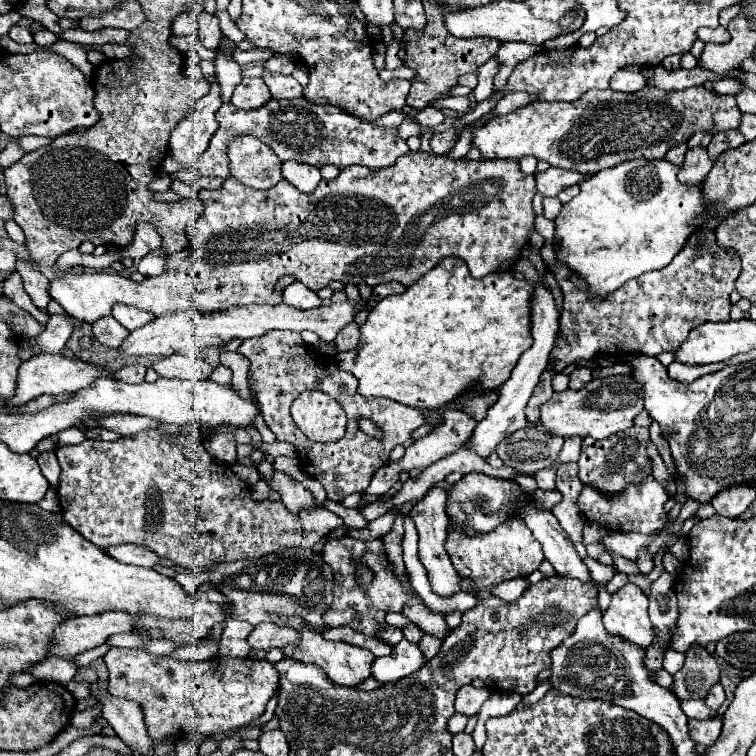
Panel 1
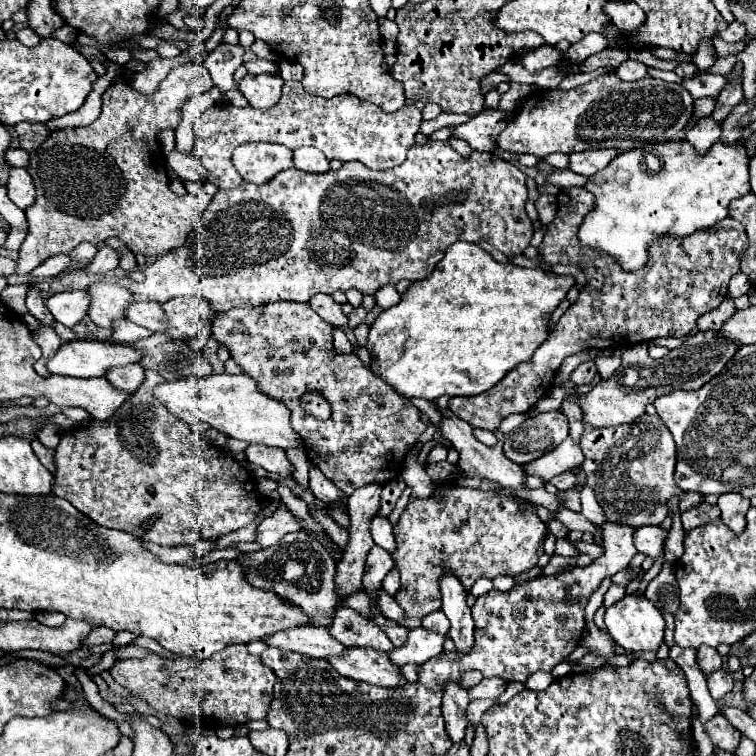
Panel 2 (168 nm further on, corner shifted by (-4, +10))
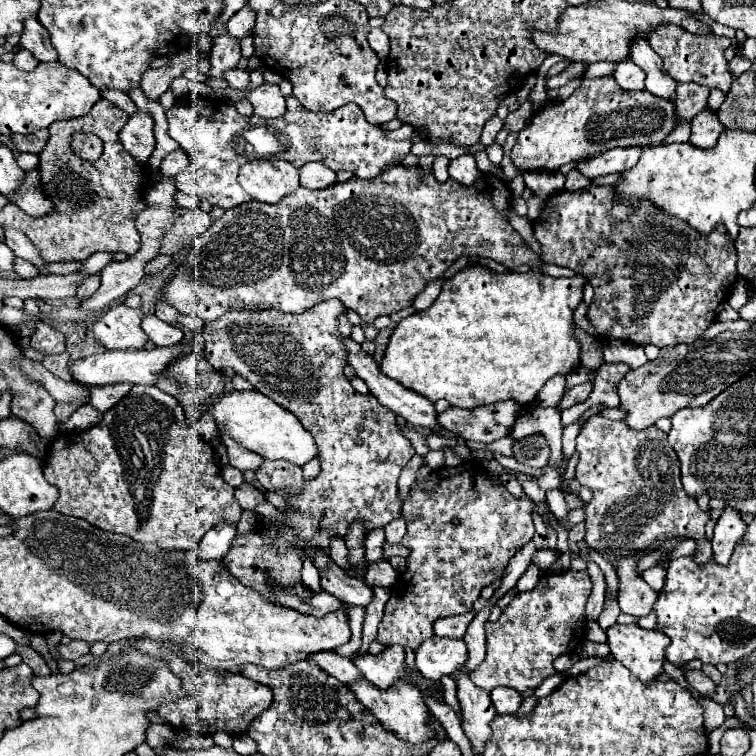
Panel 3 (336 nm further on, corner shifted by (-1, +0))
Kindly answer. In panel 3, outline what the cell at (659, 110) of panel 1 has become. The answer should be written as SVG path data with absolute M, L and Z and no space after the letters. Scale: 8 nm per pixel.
M602 76L588 80L584 78L580 86L574 90L570 98L564 102L548 102L540 112L534 114L534 120L520 132L514 148L512 148L512 162L520 172L526 170L558 170L560 166L572 160L588 160L592 156L600 156L612 148L628 148L628 146L656 146L662 144L664 138L676 128L676 114L674 104L670 100L652 96L648 90L640 92L626 92L620 90L612 76Z

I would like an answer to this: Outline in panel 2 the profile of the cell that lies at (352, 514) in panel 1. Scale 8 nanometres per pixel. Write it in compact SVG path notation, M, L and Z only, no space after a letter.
M371 518L371 536L375 540L375 544L379 544L381 548L393 552L395 550L395 538L393 538L393 530L391 530L391 522L387 518Z

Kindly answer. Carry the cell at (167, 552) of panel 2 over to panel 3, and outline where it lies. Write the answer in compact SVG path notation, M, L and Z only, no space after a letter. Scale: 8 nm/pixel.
M218 524L216 528L212 528L212 532L208 532L208 536L204 536L196 552L202 560L222 560L234 536L236 528L232 528L230 524Z

